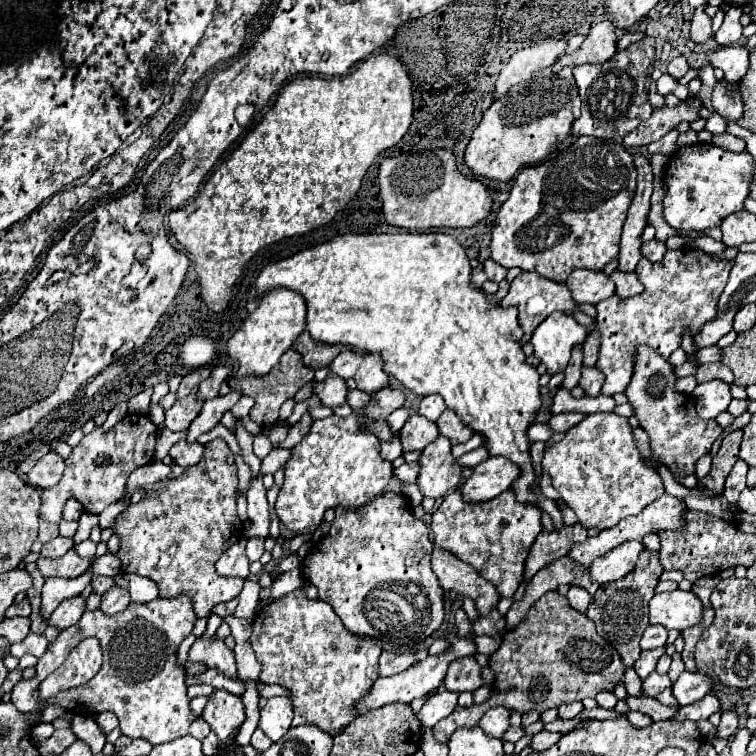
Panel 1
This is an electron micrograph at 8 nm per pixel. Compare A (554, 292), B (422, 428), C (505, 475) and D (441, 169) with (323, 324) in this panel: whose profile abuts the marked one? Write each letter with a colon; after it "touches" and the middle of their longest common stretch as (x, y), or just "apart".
A: touches (517, 317)
B: apart
C: touches (512, 462)
D: touches (430, 231)

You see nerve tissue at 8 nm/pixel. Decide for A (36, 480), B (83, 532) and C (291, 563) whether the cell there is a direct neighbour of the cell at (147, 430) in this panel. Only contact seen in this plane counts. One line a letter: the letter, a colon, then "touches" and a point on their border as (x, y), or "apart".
A: touches (59, 480)
B: touches (90, 512)
C: apart

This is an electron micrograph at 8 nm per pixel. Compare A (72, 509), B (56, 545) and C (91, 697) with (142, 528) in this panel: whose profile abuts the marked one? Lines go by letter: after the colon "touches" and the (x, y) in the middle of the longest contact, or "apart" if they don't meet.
A: apart
B: apart
C: touches (184, 594)

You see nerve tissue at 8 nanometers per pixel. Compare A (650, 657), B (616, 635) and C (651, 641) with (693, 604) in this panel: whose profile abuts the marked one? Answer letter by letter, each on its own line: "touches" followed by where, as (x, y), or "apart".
A: apart
B: touches (647, 609)
C: touches (659, 625)

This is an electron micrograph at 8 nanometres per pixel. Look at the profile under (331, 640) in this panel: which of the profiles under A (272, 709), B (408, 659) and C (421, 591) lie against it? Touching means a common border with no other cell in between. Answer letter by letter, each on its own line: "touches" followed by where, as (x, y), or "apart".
A: touches (292, 711)
B: touches (378, 663)
C: touches (342, 621)

